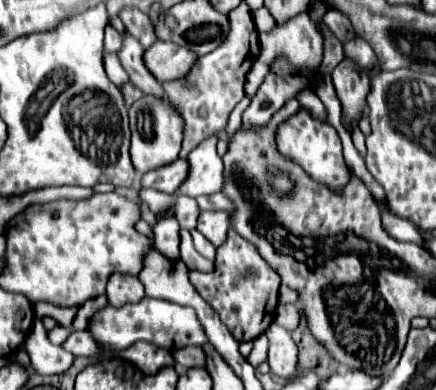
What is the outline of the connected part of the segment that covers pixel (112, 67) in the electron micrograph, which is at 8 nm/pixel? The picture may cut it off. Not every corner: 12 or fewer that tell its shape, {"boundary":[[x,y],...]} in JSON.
{"boundary":[[105,53],[105,71],[117,87],[129,81],[115,53]]}

